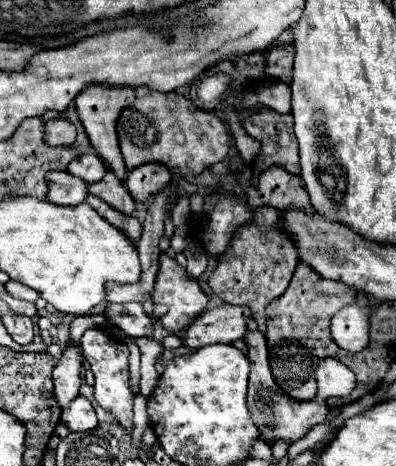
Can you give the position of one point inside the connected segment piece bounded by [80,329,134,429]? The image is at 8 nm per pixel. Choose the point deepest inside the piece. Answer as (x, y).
(108, 357)

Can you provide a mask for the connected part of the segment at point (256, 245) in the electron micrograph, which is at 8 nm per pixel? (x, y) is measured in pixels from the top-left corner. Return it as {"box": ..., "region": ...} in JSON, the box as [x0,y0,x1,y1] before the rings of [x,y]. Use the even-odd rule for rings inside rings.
{"box":[208,207,298,333],"region":[[[258,207],[254,213],[254,223],[252,225],[242,225],[232,241],[232,247],[228,249],[226,255],[220,257],[214,275],[210,275],[208,285],[210,289],[230,305],[244,305],[252,311],[252,319],[256,321],[258,329],[264,333],[266,331],[266,317],[264,309],[272,299],[278,299],[298,265],[298,253],[296,245],[290,243],[284,231],[276,227],[280,215],[278,209],[272,207]]]}

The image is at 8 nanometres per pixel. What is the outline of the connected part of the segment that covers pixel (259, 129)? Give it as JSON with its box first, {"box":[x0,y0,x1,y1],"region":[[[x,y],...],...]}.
{"box":[244,109,300,175],"region":[[[262,109],[244,121],[248,135],[262,143],[262,149],[254,163],[260,167],[282,165],[294,175],[300,173],[298,163],[298,143],[292,131],[292,115],[280,115],[274,109]]]}

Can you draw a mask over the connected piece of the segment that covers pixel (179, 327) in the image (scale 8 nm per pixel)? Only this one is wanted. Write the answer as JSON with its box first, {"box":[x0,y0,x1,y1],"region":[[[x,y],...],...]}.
{"box":[152,253,208,335],"region":[[[160,253],[160,267],[156,275],[156,285],[152,299],[156,305],[166,305],[168,313],[160,317],[160,323],[164,325],[166,331],[172,331],[176,335],[182,335],[184,329],[202,313],[202,309],[208,305],[208,297],[202,293],[200,285],[196,279],[190,279],[186,271],[176,263],[176,259],[170,259],[166,253]]]}

